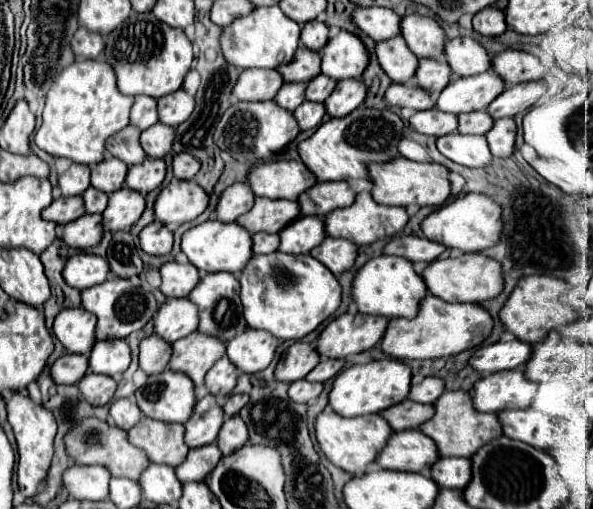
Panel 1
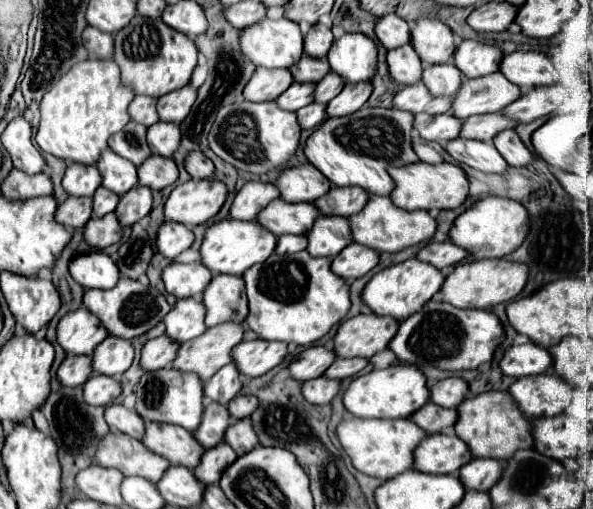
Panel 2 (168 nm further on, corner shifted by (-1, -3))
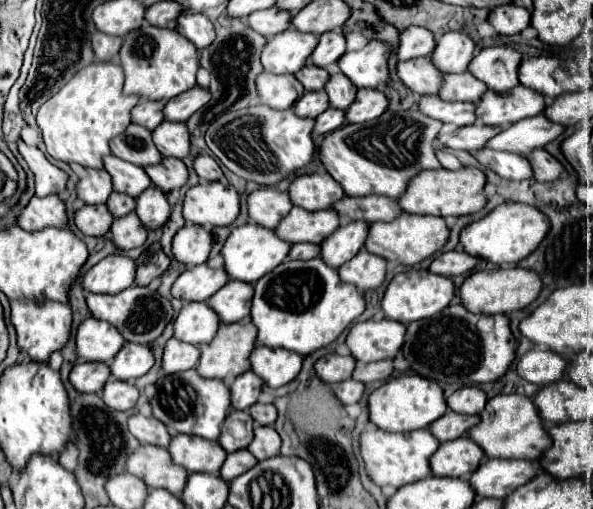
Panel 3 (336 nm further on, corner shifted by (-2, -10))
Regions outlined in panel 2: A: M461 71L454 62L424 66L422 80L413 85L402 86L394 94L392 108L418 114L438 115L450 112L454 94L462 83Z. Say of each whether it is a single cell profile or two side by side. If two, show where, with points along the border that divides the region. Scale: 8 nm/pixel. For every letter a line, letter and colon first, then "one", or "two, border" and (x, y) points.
A: two, border (420, 81), (433, 95), (451, 98)

